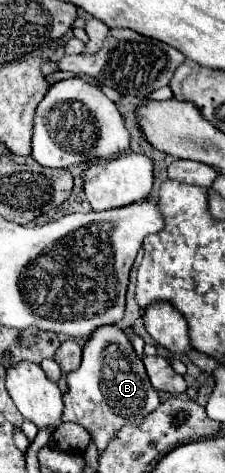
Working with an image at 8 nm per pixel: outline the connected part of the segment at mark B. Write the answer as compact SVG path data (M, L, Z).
M103 326L91 334L83 346L81 366L67 374L67 386L69 390L63 394L63 421L83 426L99 452L105 452L119 428L139 424L141 418L159 406L159 394L151 386L141 358L135 354L125 332L117 326Z

